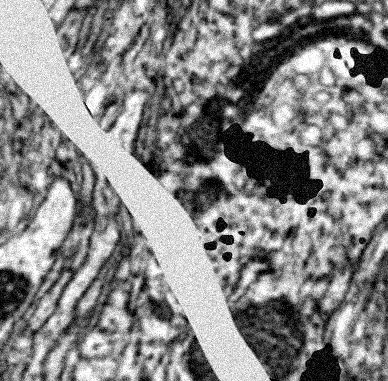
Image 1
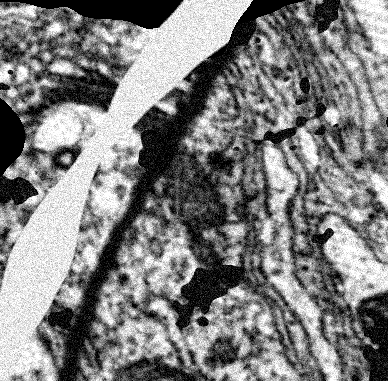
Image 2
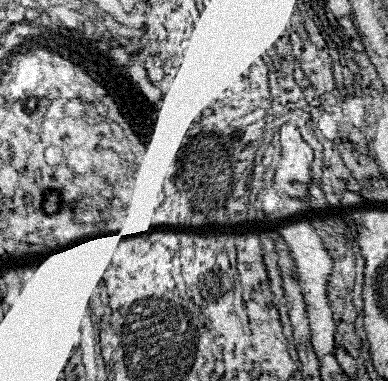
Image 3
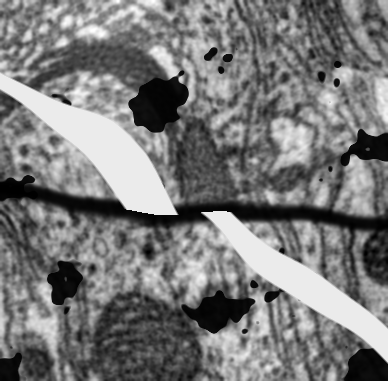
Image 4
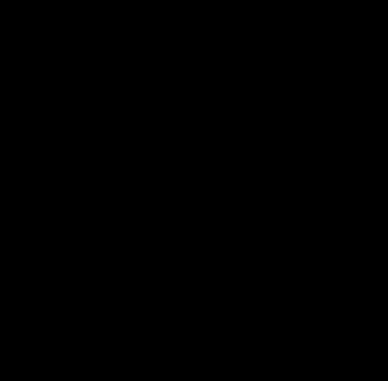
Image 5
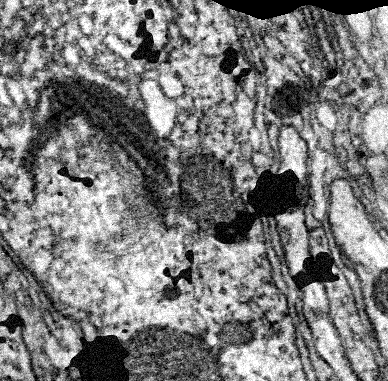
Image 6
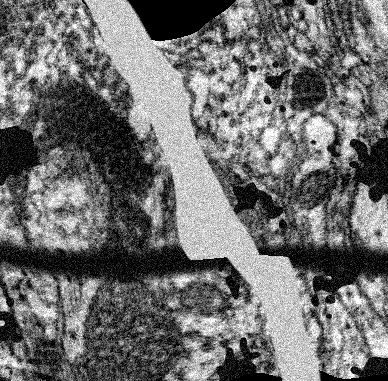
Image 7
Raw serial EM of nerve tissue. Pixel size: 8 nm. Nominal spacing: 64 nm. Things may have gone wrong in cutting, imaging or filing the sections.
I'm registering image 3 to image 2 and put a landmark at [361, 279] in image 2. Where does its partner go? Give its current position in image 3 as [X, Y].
[376, 232]

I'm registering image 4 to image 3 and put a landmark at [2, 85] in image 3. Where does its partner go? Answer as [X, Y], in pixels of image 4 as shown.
[10, 107]

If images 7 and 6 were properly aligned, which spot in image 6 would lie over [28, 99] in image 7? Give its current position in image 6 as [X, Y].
[34, 99]

